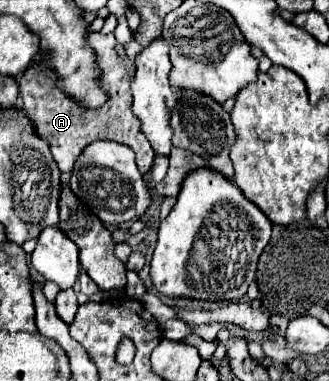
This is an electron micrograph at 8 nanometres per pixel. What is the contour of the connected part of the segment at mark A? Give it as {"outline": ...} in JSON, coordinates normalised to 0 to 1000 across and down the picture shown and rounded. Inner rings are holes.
{"outline":[[[271,87],[264,102],[271,102],[271,118],[295,139],[301,176],[313,181],[307,218],[313,218],[313,234],[331,244],[331,265],[307,286],[271,286],[271,291],[252,286],[228,265],[210,265],[210,255],[198,255],[173,234],[173,202],[161,202],[161,192],[149,181],[119,176],[119,165],[106,165],[88,181],[76,181],[70,202],[58,207],[64,286],[100,323],[106,349],[149,375],[161,417],[173,423],[173,433],[191,454],[216,454],[228,417],[252,402],[252,391],[271,375],[283,375],[295,365],[331,365],[331,370],[356,370],[356,375],[398,386],[416,407],[416,438],[441,459],[465,433],[471,402],[453,391],[453,370],[441,370],[441,354],[429,349],[429,339],[416,328],[416,307],[404,307],[404,291],[398,291],[404,265],[398,265],[392,223],[404,213],[410,171],[386,155],[380,129],[350,108],[343,92]]]}

